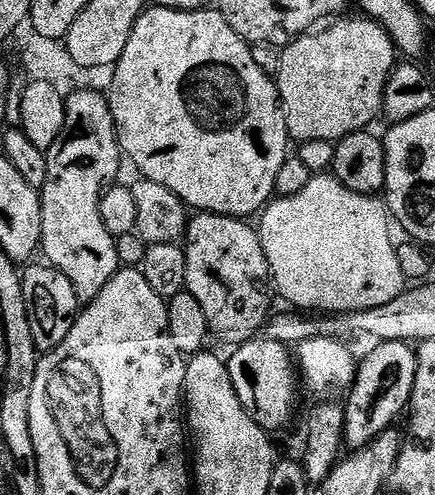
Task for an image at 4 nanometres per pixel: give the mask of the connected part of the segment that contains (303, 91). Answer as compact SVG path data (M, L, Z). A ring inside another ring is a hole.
M366 17L347 18L336 18L327 25L332 27L319 29L324 31L316 30L314 33L301 35L279 52L279 72L273 78L275 86L279 88L279 100L283 103L288 136L296 144L309 141L329 141L336 144L353 133L368 130L372 126L370 123L375 118L380 118L387 78L397 66L397 48L389 33L385 33L379 23Z

